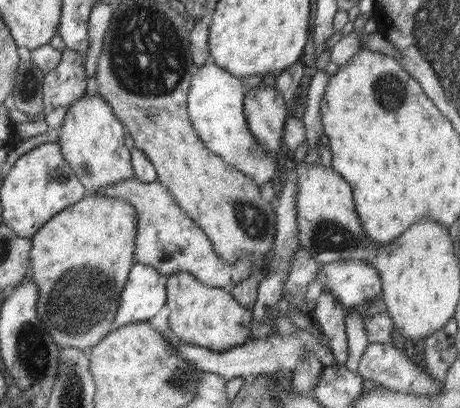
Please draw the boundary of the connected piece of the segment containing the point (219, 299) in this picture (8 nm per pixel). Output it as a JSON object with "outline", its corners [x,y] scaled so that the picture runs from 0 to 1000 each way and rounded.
{"outline":[[[380,667],[363,674],[359,711],[359,745],[370,757],[365,777],[370,811],[396,836],[483,863],[522,848],[548,828],[543,814],[548,760],[526,752],[489,708],[439,696],[411,667]]]}

